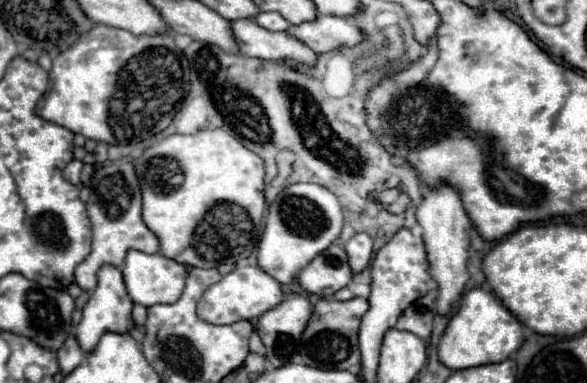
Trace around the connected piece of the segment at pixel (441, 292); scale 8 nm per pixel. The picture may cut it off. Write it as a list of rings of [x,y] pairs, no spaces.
[[[439,184],[437,188],[425,190],[425,196],[417,208],[417,222],[423,228],[429,272],[437,282],[437,314],[447,316],[457,304],[457,300],[461,298],[465,282],[469,280],[467,254],[469,254],[469,240],[473,228],[457,190],[453,190],[447,184]]]

